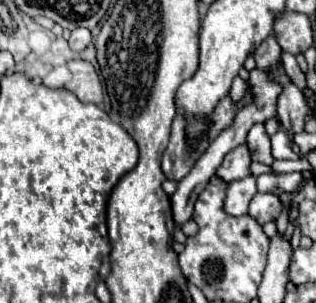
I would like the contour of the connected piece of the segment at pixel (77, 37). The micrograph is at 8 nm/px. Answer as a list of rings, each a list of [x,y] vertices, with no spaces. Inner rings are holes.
[[[77,27],[77,29],[73,29],[73,31],[71,31],[69,47],[71,47],[73,51],[83,51],[91,41],[93,41],[93,39],[91,39],[89,29],[85,29],[85,27]]]

